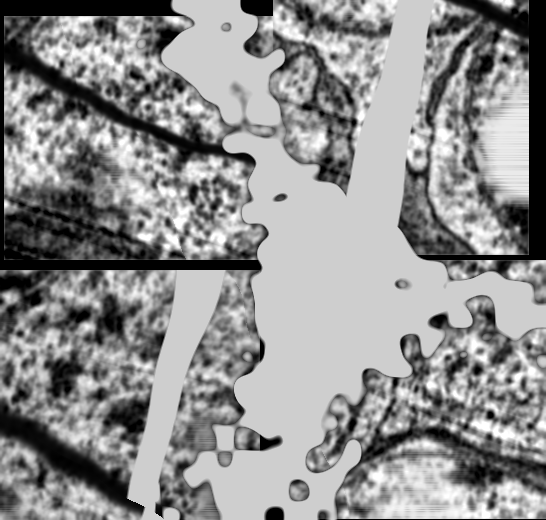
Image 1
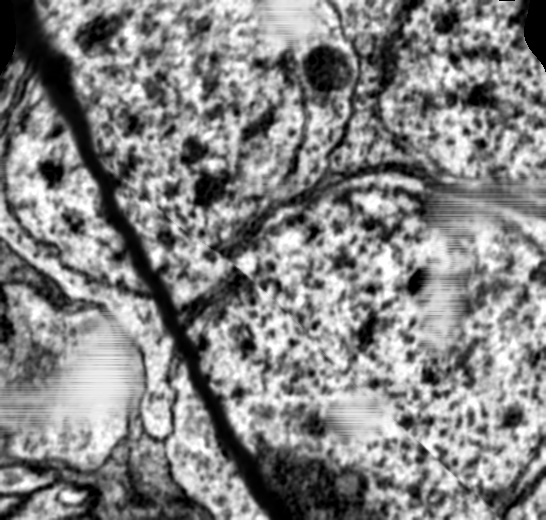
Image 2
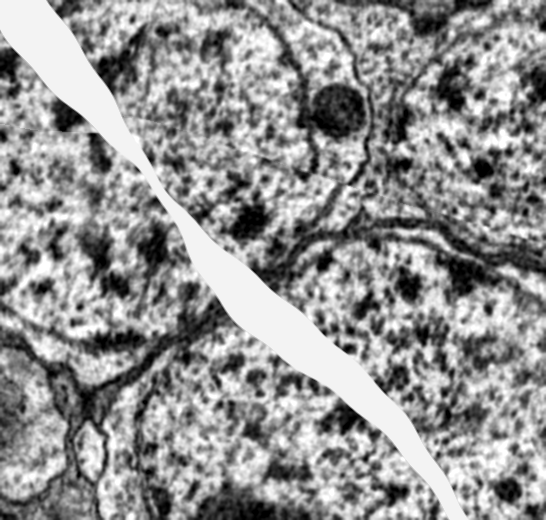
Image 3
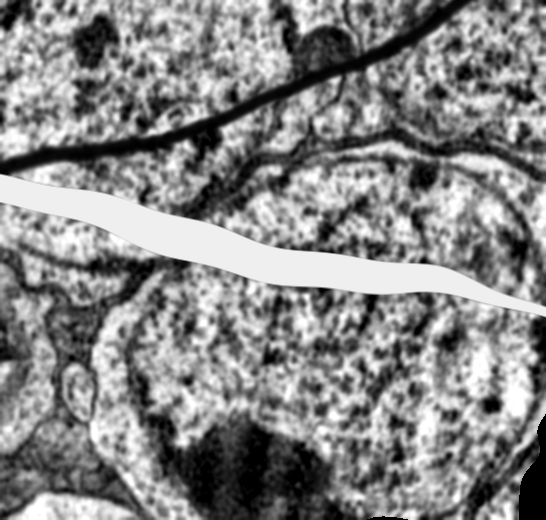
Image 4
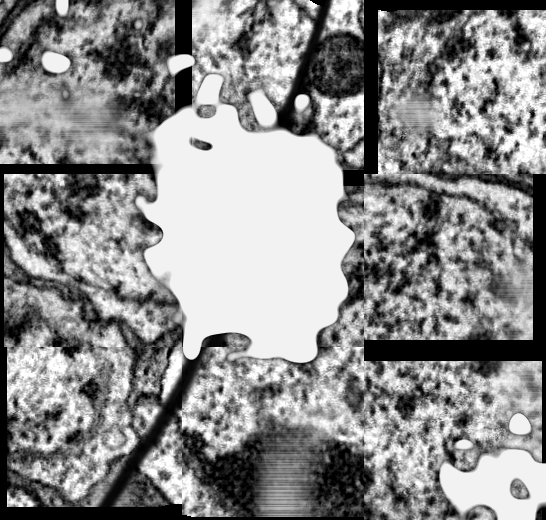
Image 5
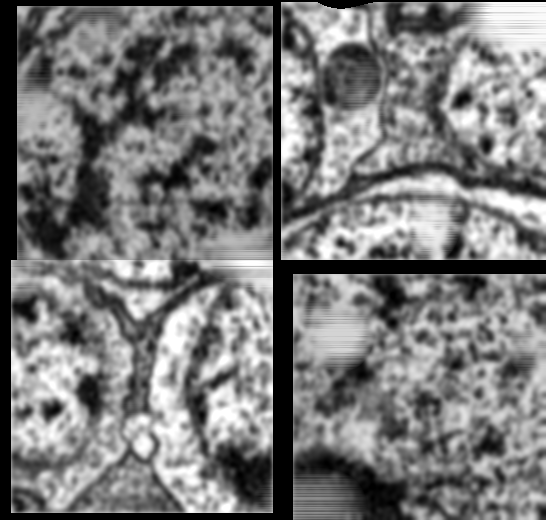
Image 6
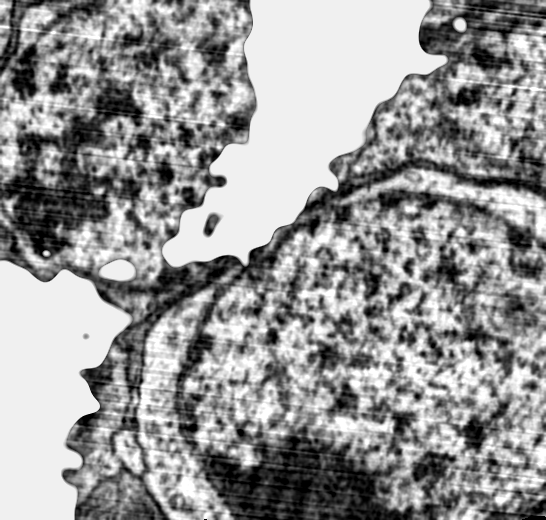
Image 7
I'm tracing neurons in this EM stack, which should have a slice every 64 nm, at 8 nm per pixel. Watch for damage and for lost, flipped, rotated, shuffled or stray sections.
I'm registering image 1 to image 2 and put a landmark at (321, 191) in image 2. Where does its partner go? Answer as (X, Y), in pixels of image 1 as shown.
(371, 458)

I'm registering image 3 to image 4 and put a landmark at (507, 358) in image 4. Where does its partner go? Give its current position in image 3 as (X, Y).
(531, 445)

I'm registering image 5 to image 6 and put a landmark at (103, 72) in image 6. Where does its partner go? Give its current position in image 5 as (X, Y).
(91, 63)

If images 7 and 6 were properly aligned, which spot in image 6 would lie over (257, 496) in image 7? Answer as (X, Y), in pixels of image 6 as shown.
(268, 489)

